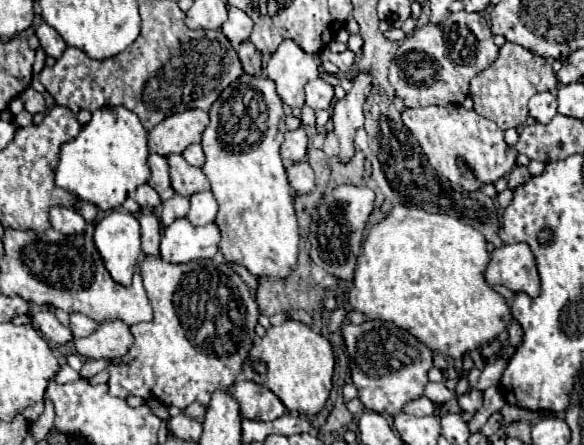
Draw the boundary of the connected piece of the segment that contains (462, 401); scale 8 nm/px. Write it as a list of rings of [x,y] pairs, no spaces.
[[[472,388],[466,394],[458,396],[458,404],[462,406],[464,412],[472,412],[474,414],[482,406],[482,392],[478,388]]]

